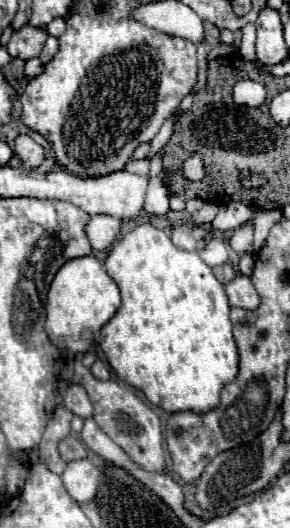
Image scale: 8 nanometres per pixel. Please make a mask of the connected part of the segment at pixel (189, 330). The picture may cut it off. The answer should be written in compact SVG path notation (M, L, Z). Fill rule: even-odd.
M143 223L115 241L105 267L121 291L121 307L115 317L101 327L99 345L117 377L141 389L153 405L165 409L167 413L203 413L217 407L223 385L235 379L239 371L239 355L231 333L229 301L211 267L205 265L197 251L183 251L175 247L169 235L151 223Z

